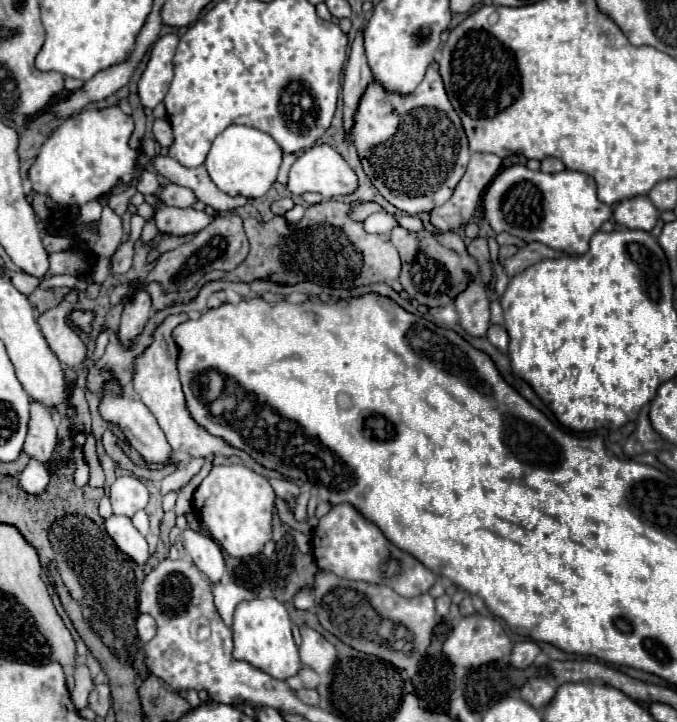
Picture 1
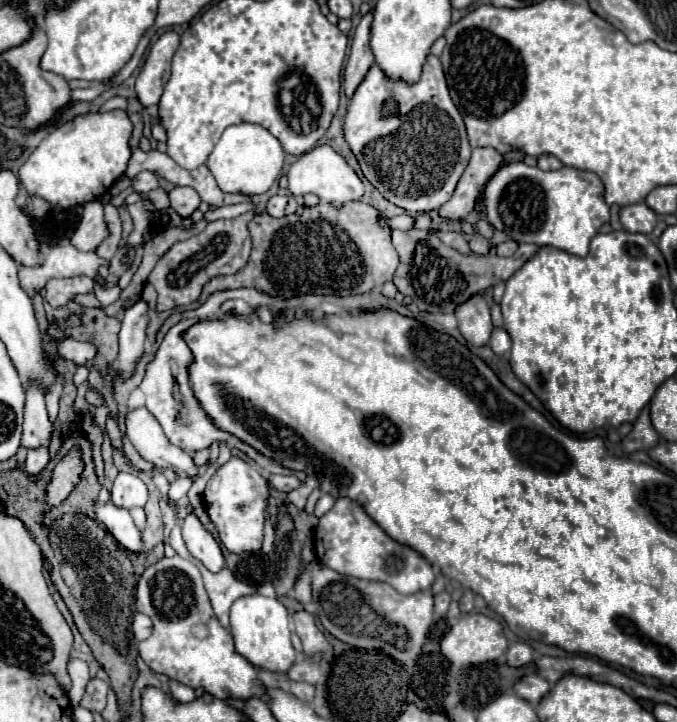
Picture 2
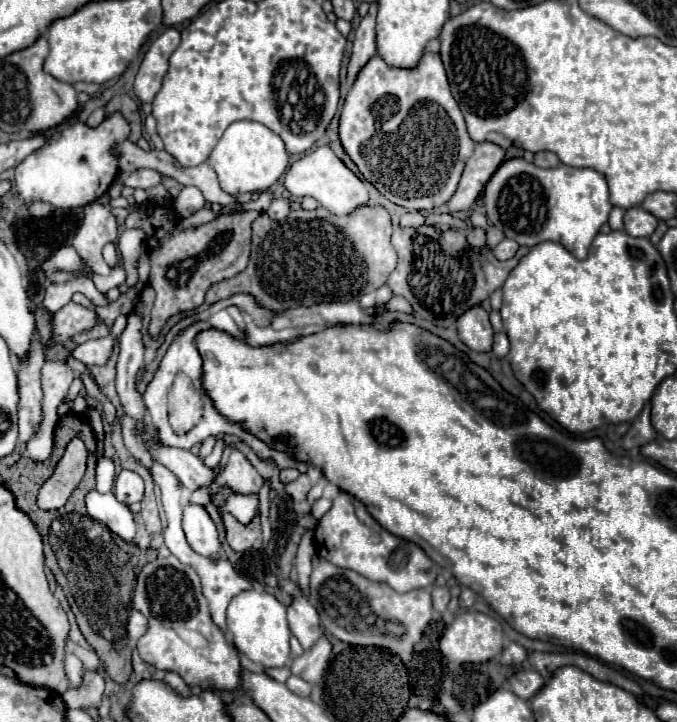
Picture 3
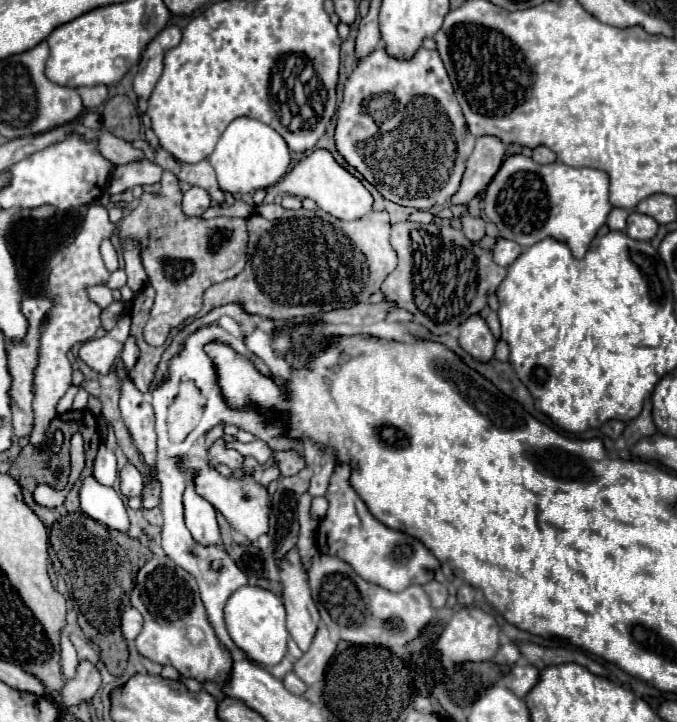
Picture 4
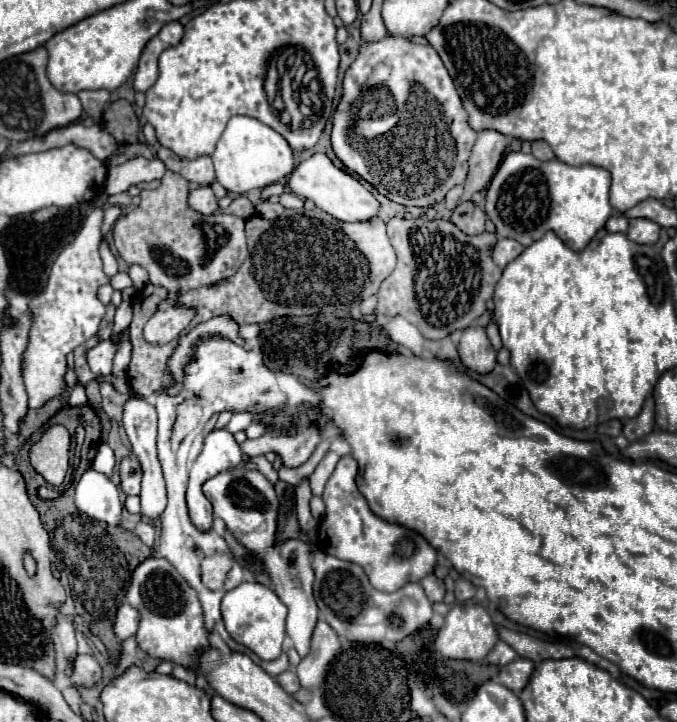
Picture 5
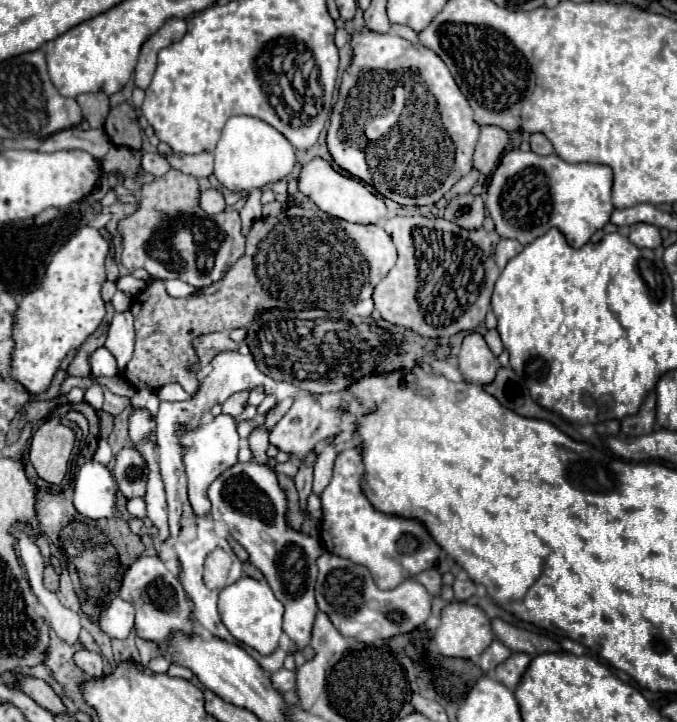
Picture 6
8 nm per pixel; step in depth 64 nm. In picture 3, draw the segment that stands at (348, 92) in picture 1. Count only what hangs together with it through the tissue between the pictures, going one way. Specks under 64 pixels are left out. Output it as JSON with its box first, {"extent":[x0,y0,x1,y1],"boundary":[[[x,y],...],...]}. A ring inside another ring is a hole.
{"extent":[348,2,378,84],"boundary":[[[372,2],[368,14],[362,18],[356,30],[352,58],[348,64],[348,84],[352,84],[356,72],[360,72],[360,68],[376,54],[376,12],[378,12],[378,2]]]}

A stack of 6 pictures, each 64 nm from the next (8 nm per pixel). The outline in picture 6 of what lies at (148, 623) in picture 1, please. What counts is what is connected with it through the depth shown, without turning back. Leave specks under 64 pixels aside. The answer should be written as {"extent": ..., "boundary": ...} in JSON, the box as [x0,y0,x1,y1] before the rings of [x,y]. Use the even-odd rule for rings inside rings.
{"extent":[96,596,134,638],"boundary":[[[114,596],[110,604],[98,614],[96,624],[110,638],[126,638],[134,628],[134,608],[130,602]]]}

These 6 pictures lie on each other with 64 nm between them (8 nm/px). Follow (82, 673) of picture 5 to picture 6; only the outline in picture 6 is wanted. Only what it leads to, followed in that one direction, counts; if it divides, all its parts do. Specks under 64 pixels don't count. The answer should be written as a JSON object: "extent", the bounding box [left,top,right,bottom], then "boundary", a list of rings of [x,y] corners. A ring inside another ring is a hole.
{"extent":[74,648,102,678],"boundary":[[[80,648],[78,652],[74,652],[74,662],[90,678],[96,678],[96,676],[102,674],[102,656],[98,652]]]}

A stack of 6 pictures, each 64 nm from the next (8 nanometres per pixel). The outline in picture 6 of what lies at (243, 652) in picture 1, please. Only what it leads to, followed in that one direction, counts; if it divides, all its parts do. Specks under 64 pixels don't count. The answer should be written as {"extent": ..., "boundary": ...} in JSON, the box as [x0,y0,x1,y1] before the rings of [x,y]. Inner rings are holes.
{"extent":[218,576,284,654],"boundary":[[[242,576],[234,584],[226,586],[218,598],[218,612],[228,628],[228,632],[246,646],[258,650],[260,654],[272,654],[278,648],[278,638],[282,634],[282,614],[284,606],[276,600],[266,582],[254,580],[250,576]]]}

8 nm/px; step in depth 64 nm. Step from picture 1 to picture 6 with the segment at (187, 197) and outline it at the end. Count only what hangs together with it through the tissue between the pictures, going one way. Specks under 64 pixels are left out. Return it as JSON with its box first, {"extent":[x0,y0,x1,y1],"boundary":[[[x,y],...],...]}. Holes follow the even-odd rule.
{"extent":[200,188,226,214],"boundary":[[[210,188],[210,190],[204,190],[202,192],[202,198],[200,198],[200,206],[208,212],[208,214],[218,214],[226,208],[226,202],[224,202],[224,194]]]}

